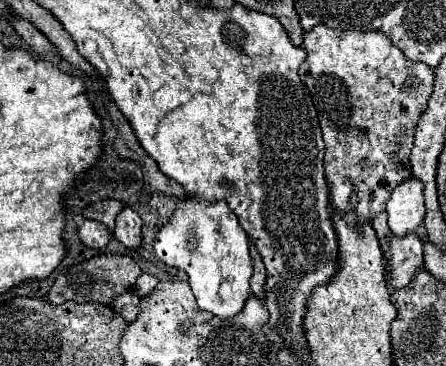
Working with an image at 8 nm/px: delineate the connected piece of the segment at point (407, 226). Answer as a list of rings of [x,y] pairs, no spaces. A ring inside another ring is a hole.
[[[410,176],[398,188],[394,188],[388,204],[388,226],[396,236],[420,230],[424,222],[424,184]]]

